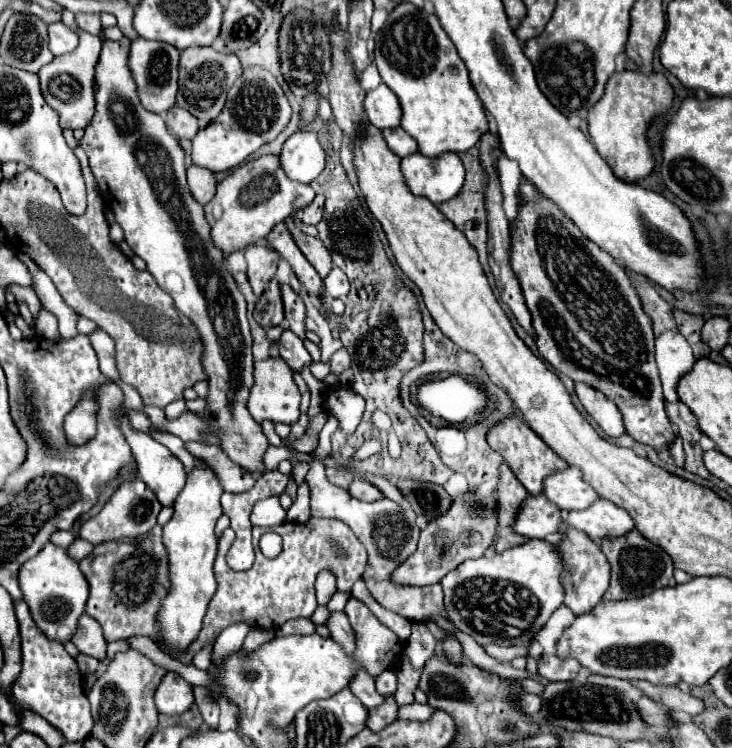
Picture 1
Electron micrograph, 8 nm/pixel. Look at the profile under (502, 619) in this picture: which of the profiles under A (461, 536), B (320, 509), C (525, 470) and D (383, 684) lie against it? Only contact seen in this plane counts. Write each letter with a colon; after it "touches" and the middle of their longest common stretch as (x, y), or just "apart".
A: touches (460, 564)
B: touches (443, 599)
C: apart
D: apart

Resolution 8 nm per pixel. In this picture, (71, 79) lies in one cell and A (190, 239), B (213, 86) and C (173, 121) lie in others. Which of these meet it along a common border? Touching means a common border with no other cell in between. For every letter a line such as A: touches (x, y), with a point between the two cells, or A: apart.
A: touches (97, 61)
B: apart
C: apart

